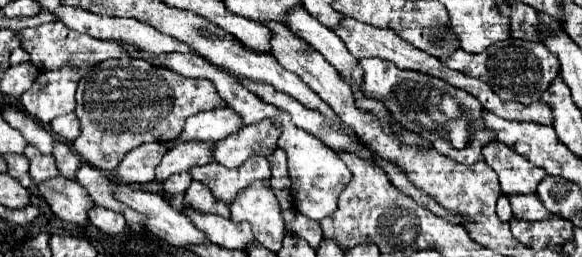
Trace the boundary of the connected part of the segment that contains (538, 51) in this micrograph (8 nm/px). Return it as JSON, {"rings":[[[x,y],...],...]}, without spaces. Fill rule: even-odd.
{"rings":[[[503,40],[489,46],[481,54],[469,54],[465,50],[455,50],[451,58],[441,60],[443,66],[463,72],[465,76],[473,76],[485,80],[491,88],[495,88],[501,100],[517,100],[521,104],[537,102],[549,84],[561,76],[561,64],[557,64],[557,56],[545,48],[541,42],[525,42],[525,40]]]}

